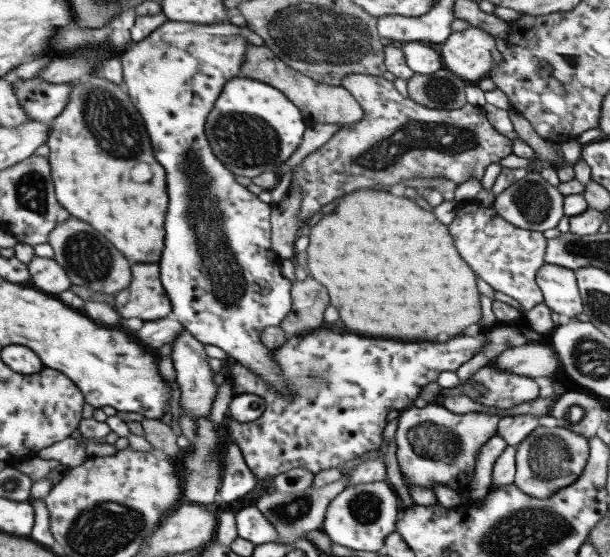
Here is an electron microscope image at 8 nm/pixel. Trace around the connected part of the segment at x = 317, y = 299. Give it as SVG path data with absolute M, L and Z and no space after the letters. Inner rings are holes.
M316 280L294 281L290 289L291 307L289 313L280 321L279 327L285 332L285 338L302 335L322 324L322 312L328 304L324 286Z

